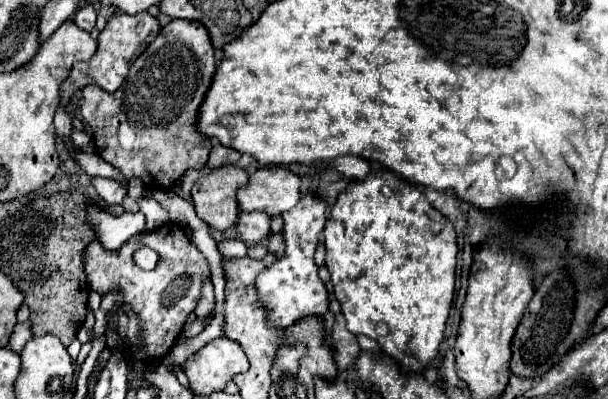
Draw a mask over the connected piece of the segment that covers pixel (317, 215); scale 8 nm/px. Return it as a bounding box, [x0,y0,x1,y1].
[256,197,328,327]

